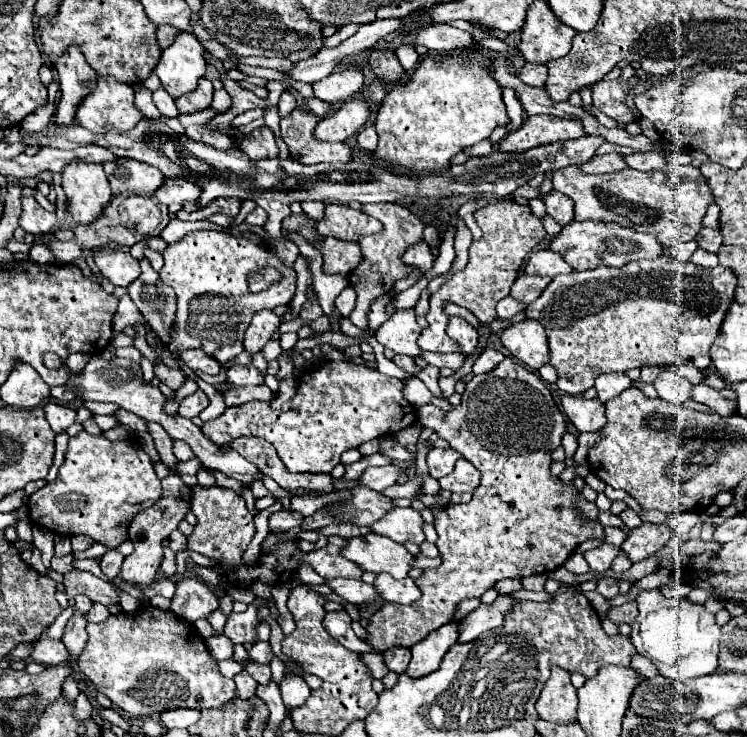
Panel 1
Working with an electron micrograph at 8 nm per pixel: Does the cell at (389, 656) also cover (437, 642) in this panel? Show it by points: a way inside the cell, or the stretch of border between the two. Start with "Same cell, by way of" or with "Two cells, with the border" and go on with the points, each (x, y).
Two cells, with the border (405, 674), (411, 659), (411, 653), (409, 648)

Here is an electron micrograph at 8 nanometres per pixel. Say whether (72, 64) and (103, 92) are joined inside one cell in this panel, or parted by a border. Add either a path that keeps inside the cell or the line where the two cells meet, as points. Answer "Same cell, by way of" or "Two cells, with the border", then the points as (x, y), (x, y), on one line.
Two cells, with the border (75, 124), (76, 109), (79, 107), (80, 101), (82, 101), (82, 99), (95, 87), (97, 76)

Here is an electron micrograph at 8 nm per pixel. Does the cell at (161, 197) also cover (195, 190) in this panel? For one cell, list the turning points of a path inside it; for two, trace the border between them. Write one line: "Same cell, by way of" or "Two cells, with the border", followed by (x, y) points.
Same cell, by way of (178, 195)

